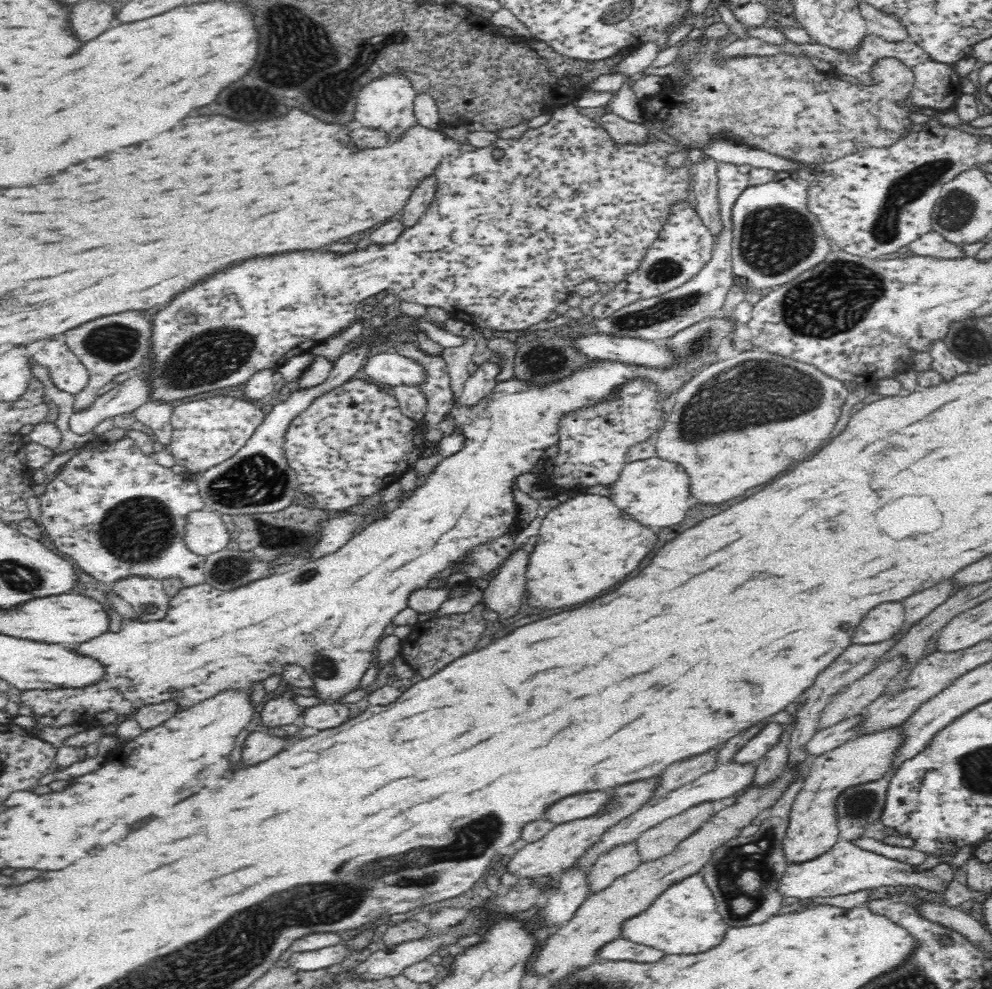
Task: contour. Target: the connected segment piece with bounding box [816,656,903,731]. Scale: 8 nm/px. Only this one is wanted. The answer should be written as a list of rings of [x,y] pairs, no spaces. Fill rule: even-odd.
[[[894,656],[892,660],[882,662],[844,691],[835,694],[820,713],[819,724],[816,729],[818,731],[824,730],[840,724],[842,720],[859,716],[863,709],[881,696],[888,682],[892,680],[891,678],[900,670],[902,665],[903,658]]]

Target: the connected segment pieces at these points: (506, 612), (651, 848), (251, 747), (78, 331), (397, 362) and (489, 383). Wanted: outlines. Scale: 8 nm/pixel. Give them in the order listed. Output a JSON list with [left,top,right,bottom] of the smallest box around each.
[[483,546,530,622],[635,802,711,863],[241,731,291,764],[65,312,152,412],[364,354,428,386],[459,362,501,408]]

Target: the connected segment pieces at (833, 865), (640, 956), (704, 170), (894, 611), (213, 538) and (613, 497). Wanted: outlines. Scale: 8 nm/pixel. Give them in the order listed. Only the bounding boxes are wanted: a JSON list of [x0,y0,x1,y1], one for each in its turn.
[[778,840,956,899],[598,938,667,962],[691,157,724,241],[852,602,907,644],[186,510,232,557],[609,456,690,528]]

